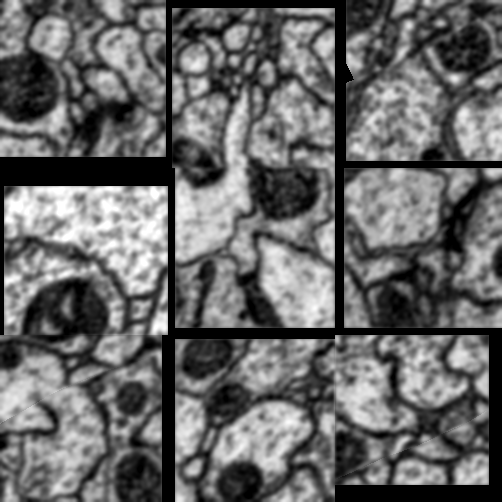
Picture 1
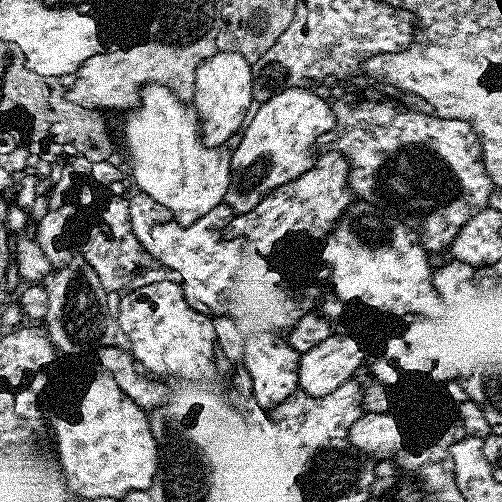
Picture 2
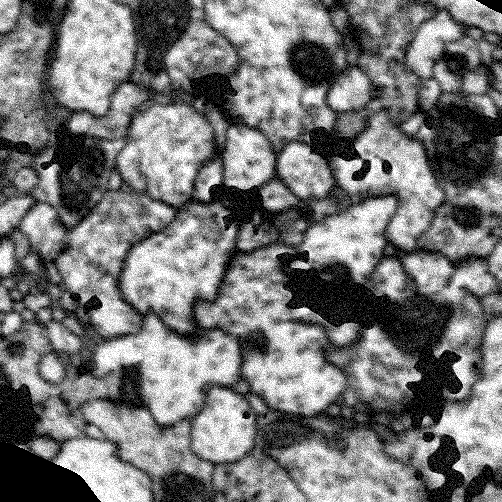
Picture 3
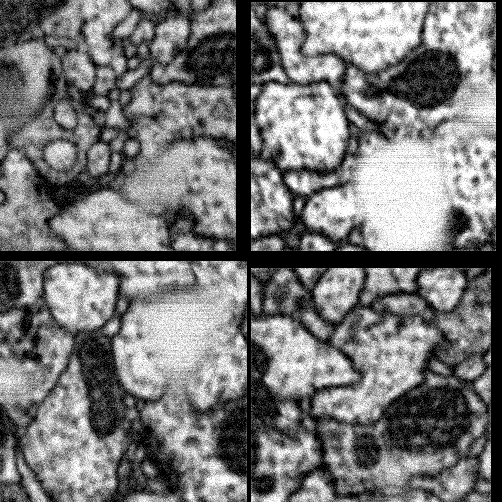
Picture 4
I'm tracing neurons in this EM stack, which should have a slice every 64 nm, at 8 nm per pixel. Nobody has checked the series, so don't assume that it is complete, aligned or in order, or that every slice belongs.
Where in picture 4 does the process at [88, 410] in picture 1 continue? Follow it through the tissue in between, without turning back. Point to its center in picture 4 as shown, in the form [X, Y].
[392, 351]

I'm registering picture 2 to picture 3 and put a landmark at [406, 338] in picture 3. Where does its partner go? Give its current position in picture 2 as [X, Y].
[409, 166]

